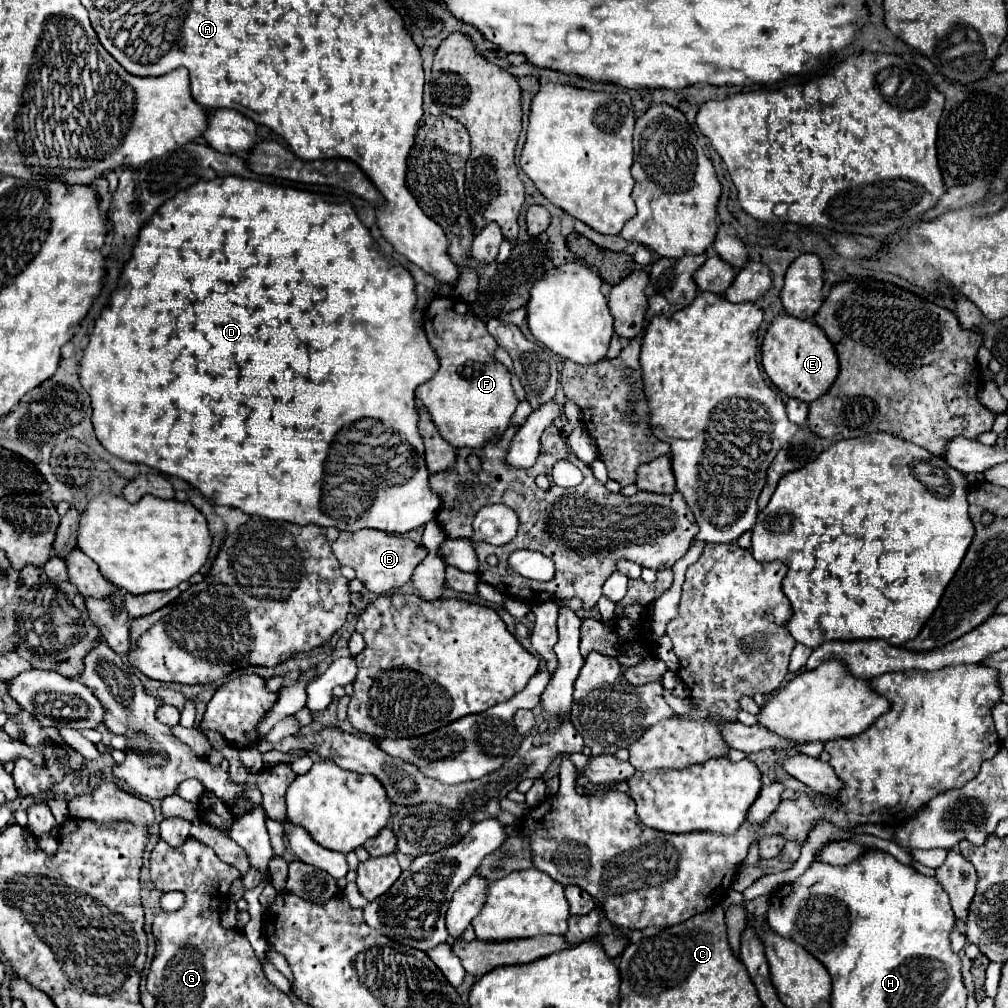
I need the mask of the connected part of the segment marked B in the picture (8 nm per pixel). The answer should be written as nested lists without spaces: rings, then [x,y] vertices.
[[[360,530],[360,532],[340,532],[338,540],[332,544],[334,556],[342,566],[352,566],[356,570],[356,578],[374,592],[374,594],[390,594],[404,584],[410,582],[412,570],[426,558],[426,548],[406,536],[384,534],[380,530]]]

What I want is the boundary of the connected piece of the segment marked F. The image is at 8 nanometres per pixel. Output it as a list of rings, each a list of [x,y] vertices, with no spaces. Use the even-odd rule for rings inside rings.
[[[436,298],[424,314],[424,330],[440,368],[414,394],[428,408],[442,438],[454,448],[480,448],[490,440],[498,440],[508,428],[518,400],[510,370],[494,360],[498,344],[488,334],[486,322],[474,316],[468,304],[458,298]]]

